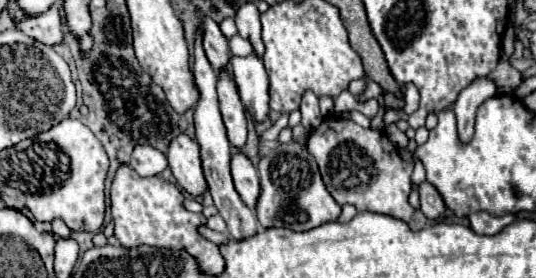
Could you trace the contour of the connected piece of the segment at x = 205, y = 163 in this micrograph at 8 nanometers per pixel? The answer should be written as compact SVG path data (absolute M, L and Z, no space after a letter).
M200 27L196 31L192 73L194 73L194 81L196 81L198 93L200 93L200 99L198 99L196 107L194 107L194 127L196 127L196 141L200 145L202 171L204 171L204 177L206 177L208 191L210 191L210 195L214 199L214 205L218 207L222 219L228 225L230 237L232 239L248 239L248 237L258 233L258 221L256 221L254 211L248 209L242 203L242 199L236 193L234 183L232 183L232 175L230 175L230 143L228 143L228 137L226 137L226 127L222 123L222 115L220 115L220 107L218 107L218 93L216 93L216 81L218 79L216 79L216 73L210 67L210 61L208 61L204 49L202 49L202 29Z

